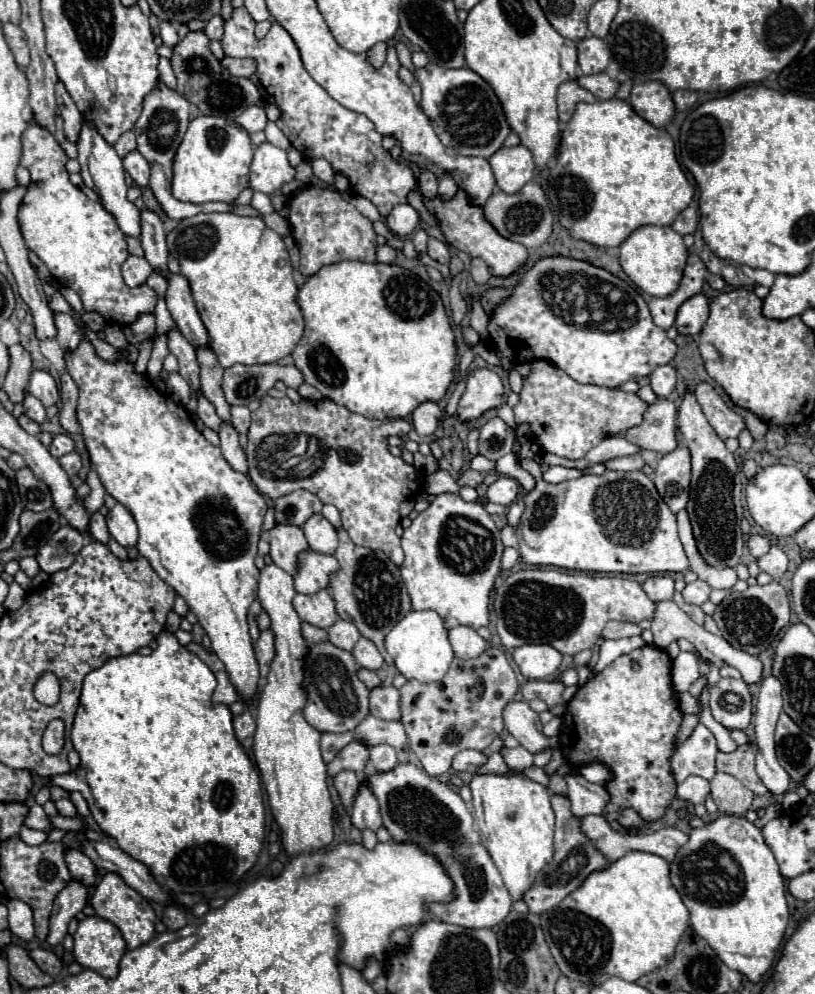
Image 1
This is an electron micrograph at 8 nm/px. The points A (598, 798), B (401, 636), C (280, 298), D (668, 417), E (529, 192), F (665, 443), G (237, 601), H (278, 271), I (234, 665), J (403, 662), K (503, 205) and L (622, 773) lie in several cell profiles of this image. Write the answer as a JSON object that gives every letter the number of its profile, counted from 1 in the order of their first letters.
{"A":1,"B":2,"C":3,"D":4,"E":5,"F":4,"G":6,"H":3,"I":6,"J":2,"K":5,"L":7}

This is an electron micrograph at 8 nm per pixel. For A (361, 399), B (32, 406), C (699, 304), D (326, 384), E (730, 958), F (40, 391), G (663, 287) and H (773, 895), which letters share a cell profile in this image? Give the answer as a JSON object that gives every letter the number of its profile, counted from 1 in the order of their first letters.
{"A":1,"B":2,"C":3,"D":1,"E":4,"F":5,"G":6,"H":4}

